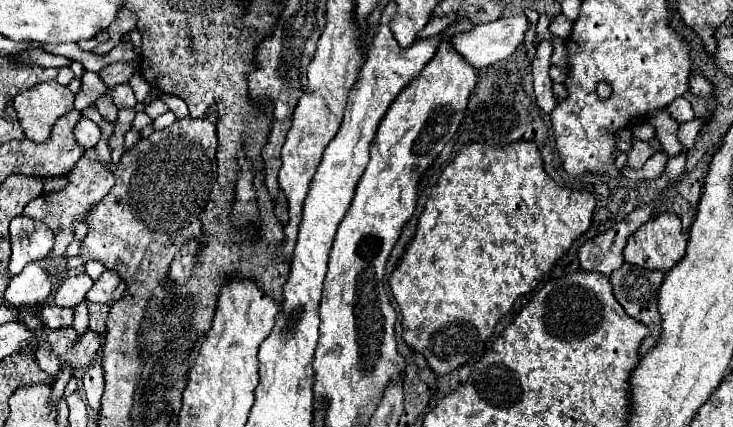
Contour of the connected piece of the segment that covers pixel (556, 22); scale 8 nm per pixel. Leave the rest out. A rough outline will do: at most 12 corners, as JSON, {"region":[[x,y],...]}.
{"region":[[562,13],[549,26],[551,34],[563,39],[570,36],[572,23]]}

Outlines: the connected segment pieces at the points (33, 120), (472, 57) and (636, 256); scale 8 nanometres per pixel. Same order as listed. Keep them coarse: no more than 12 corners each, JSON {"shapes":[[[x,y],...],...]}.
{"shapes":[[[56,81],[20,93],[14,109],[28,139],[42,143],[74,109]],[[526,15],[476,25],[452,41],[478,69],[524,43]],[[678,215],[644,223],[624,261],[670,271],[686,253]]]}

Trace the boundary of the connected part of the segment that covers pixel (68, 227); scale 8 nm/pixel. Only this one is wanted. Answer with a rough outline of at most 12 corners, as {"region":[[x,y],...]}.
{"region":[[82,155],[58,193],[42,193],[24,215],[54,231],[52,257],[64,257],[72,223],[114,185],[94,155]]}

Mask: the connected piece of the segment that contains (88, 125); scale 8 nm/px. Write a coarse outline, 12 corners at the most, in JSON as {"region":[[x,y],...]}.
{"region":[[82,117],[74,137],[84,149],[92,149],[100,139],[94,121]]}

